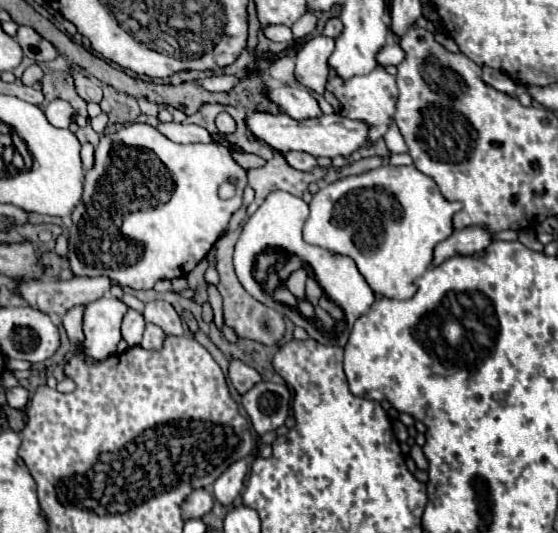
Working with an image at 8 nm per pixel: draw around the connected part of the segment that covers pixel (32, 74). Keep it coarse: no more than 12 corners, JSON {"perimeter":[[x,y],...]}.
{"perimeter":[[37,64],[29,66],[21,76],[25,86],[33,86],[41,78]]}

